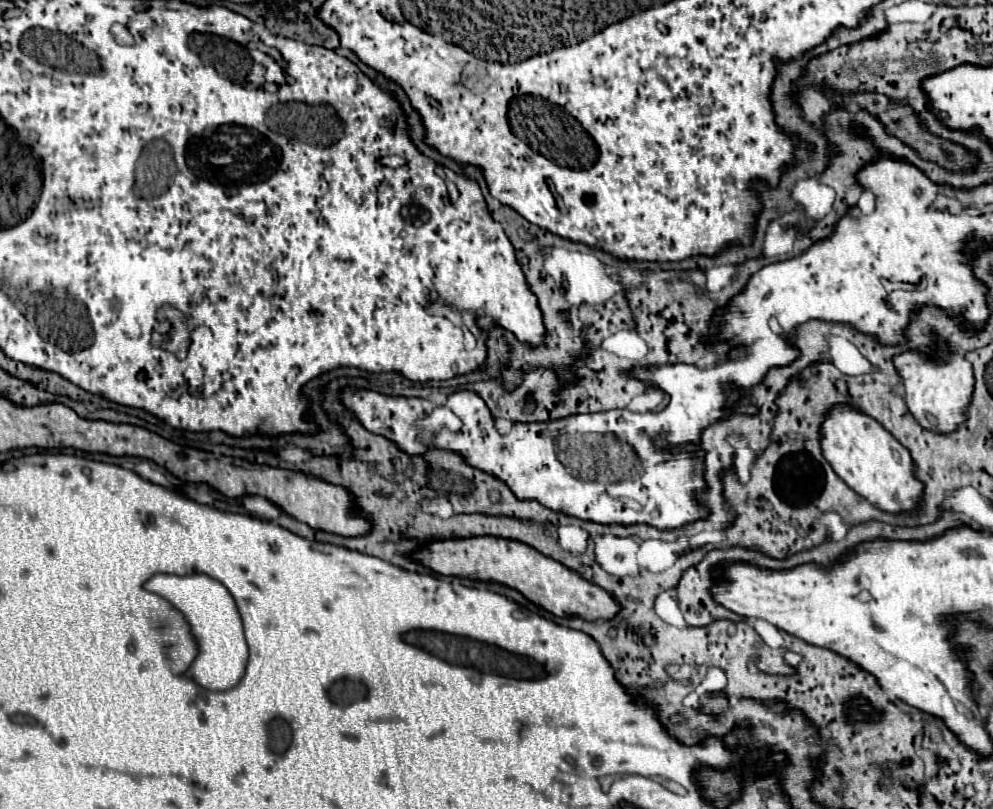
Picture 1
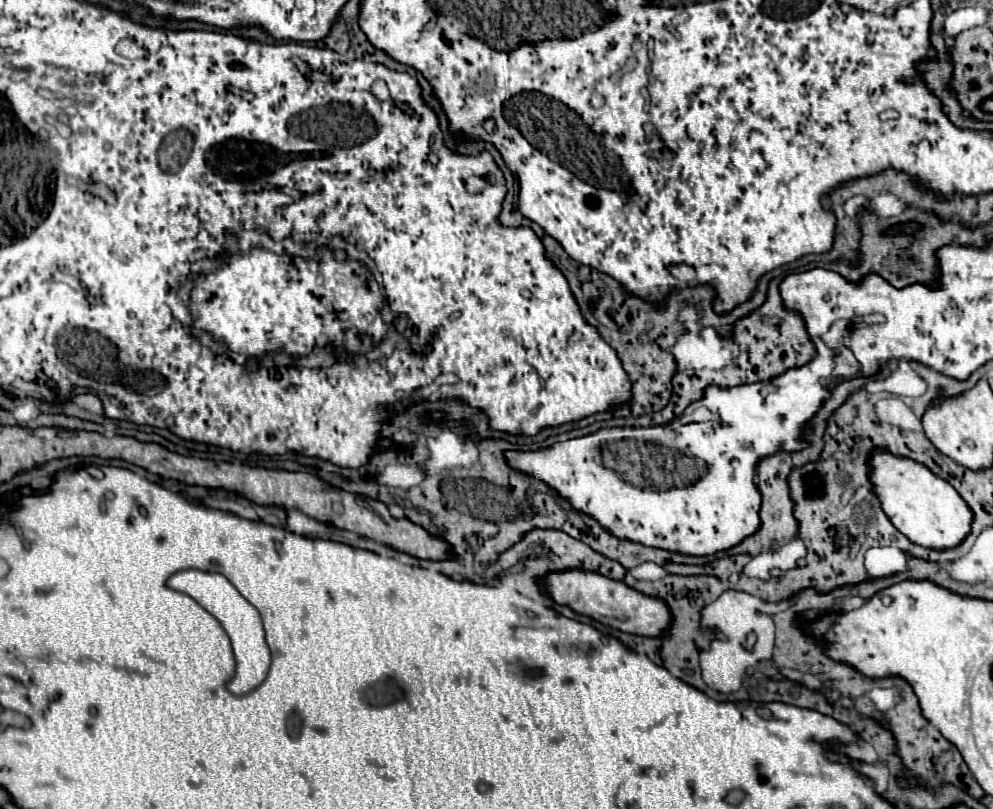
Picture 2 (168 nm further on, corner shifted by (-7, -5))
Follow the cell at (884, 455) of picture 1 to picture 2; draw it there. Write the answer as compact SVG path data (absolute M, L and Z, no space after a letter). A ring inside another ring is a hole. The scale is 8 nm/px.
M875 450L869 462L873 468L873 490L877 492L885 514L911 542L931 550L949 550L957 548L969 536L973 510L949 482L931 474L927 466L919 466L919 462L911 462L909 458L895 458L885 450Z

